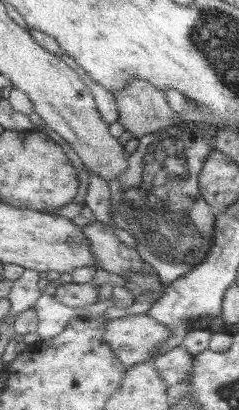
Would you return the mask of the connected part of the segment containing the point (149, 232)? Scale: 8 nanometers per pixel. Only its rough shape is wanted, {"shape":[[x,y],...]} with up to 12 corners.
{"shape":[[148,134],[109,182],[114,227],[169,286],[216,250],[212,144]]}

